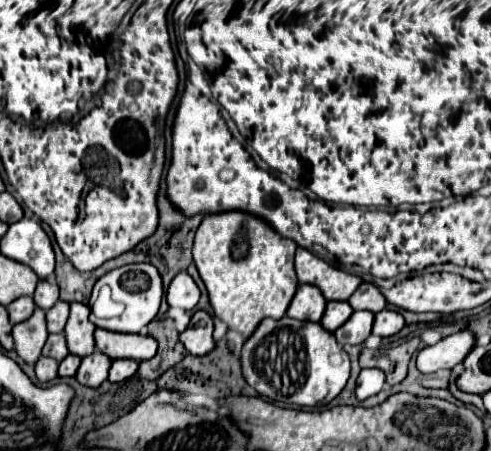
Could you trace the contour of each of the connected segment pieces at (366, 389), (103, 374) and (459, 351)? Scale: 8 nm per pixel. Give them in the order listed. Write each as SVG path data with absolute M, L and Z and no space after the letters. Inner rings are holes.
M367 368L367 370L361 370L361 374L359 374L355 394L359 400L365 400L365 398L381 392L383 386L385 386L385 374L379 368Z
M95 350L93 354L81 358L81 366L75 374L75 378L91 388L97 388L97 384L101 384L103 380L107 380L107 372L111 366L111 358L105 356L103 352Z
M469 330L451 334L439 340L433 346L419 350L417 354L417 370L423 374L437 372L441 368L451 370L455 364L461 364L467 352L473 348L473 334Z

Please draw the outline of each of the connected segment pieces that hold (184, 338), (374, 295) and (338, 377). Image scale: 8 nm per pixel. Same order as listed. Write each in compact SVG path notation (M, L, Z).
M197 310L193 314L187 330L181 332L181 342L187 348L187 352L195 356L203 356L215 348L213 320L205 310Z
M361 282L361 286L351 294L351 298L347 302L351 304L353 310L369 310L373 314L383 310L387 304L381 290L371 282Z
M289 316L279 320L265 318L241 348L241 370L247 384L255 388L263 398L291 406L317 406L329 404L345 388L349 378L349 356L343 348L339 348L335 336L327 332L319 322L295 320Z

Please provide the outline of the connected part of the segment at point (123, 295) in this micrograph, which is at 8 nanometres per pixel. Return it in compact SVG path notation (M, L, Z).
M129 264L129 266L115 268L97 280L97 286L103 286L103 284L111 286L113 300L123 302L125 312L119 318L109 318L109 320L101 320L101 318L91 316L95 326L105 328L105 330L113 330L113 332L141 332L157 316L161 296L163 296L163 282L161 282L161 276L153 264Z

